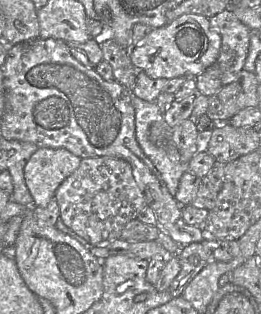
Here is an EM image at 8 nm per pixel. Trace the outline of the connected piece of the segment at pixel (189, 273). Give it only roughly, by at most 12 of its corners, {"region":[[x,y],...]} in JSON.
{"region":[[216,242],[181,246],[181,270],[168,289],[182,296],[189,282],[212,261]]}

